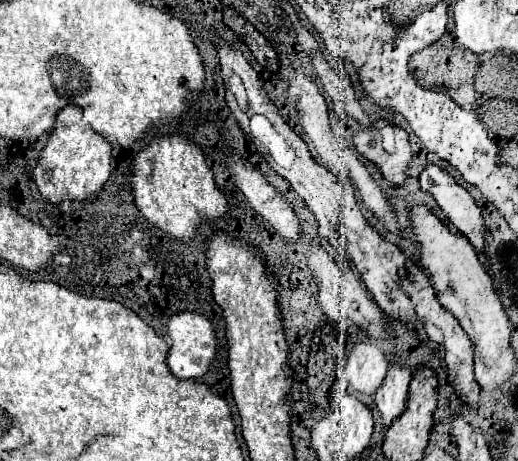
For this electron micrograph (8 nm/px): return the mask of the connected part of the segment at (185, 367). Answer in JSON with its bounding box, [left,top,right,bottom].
[166,312,216,380]

